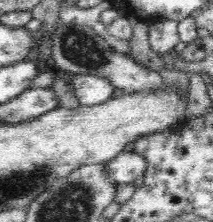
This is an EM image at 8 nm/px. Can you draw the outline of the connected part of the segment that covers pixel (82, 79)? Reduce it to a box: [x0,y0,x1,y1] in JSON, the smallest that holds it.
[72,75,118,106]

